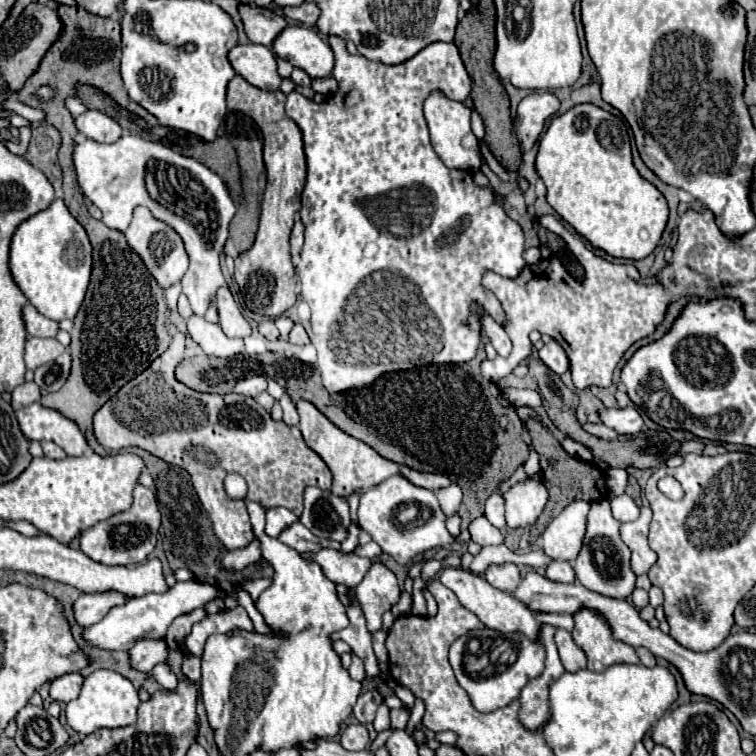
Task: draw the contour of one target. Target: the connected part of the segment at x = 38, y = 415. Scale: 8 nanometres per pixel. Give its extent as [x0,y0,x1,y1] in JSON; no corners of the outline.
[17,402,89,456]

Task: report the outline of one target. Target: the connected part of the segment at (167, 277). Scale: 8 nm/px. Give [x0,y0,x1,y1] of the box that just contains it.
[125,206,189,288]

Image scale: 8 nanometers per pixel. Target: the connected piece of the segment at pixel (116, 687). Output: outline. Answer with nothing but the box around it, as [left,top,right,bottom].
[65,670,141,736]

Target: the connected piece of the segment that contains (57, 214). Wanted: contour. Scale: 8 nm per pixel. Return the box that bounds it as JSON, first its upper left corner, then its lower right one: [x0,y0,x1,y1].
[9,198,91,320]

